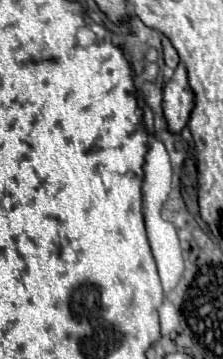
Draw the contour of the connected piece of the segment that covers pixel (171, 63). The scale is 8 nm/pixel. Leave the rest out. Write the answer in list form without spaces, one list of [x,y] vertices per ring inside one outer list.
[[[163,38],[163,60],[165,60],[165,64],[169,66],[169,68],[177,68],[177,64],[179,64],[179,56],[177,56],[177,50],[173,48],[173,44],[167,40],[167,38]]]

